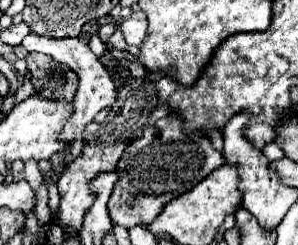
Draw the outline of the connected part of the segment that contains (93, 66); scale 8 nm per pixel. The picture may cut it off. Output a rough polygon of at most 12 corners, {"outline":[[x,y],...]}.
{"outline":[[42,38],[22,46],[68,64],[80,78],[74,116],[60,140],[82,144],[94,116],[112,106],[116,84],[86,42]]}

